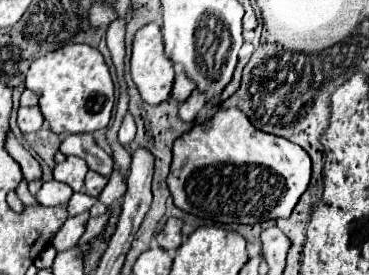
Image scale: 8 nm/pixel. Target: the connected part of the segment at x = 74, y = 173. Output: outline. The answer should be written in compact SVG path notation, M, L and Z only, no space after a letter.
M67 156L67 160L65 160L63 164L57 164L57 166L53 168L53 180L65 182L67 186L73 188L73 192L81 192L87 170L89 170L89 168L87 168L87 164L85 164L83 158Z

